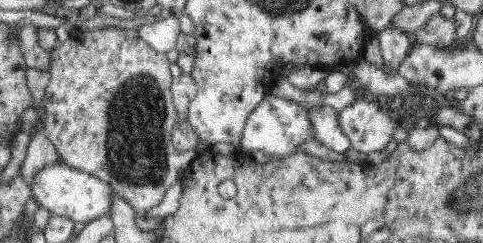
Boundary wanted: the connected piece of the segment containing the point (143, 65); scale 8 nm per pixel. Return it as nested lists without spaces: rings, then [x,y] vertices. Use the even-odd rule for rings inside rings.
[[[120,25],[116,26],[116,49],[114,49],[114,43],[110,43],[110,47],[108,47],[106,33],[100,31],[100,29],[96,29],[96,31],[84,31],[84,33],[72,31],[69,38],[60,43],[57,49],[51,53],[51,66],[49,67],[50,81],[45,89],[44,99],[46,125],[45,130],[42,131],[43,135],[53,143],[56,154],[59,155],[59,163],[94,174],[101,180],[104,180],[104,182],[110,184],[113,191],[116,191],[120,197],[124,198],[133,207],[136,216],[146,213],[151,207],[160,205],[160,201],[162,201],[164,194],[168,191],[168,187],[178,180],[178,171],[180,169],[186,171],[189,163],[197,155],[195,150],[176,150],[171,140],[172,131],[176,127],[179,115],[173,104],[171,92],[173,77],[170,74],[170,64],[168,58],[166,58],[166,54],[154,53],[154,49],[140,38],[138,32]]]

